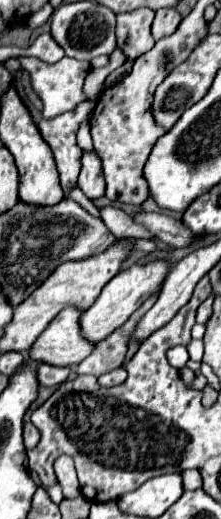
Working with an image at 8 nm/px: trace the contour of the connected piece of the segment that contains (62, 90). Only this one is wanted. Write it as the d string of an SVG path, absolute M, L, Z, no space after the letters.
M21 56L17 58L21 62L21 66L31 74L33 78L33 88L35 92L39 94L39 98L43 100L43 116L45 118L53 118L53 116L59 116L61 112L67 112L71 110L69 106L75 106L79 104L81 100L85 100L83 96L83 84L85 80L85 74L89 74L91 70L91 64L89 62L81 62L81 60L75 60L75 58L69 58L69 56L63 56L59 62L55 64L47 64L39 58L31 58L31 56Z

